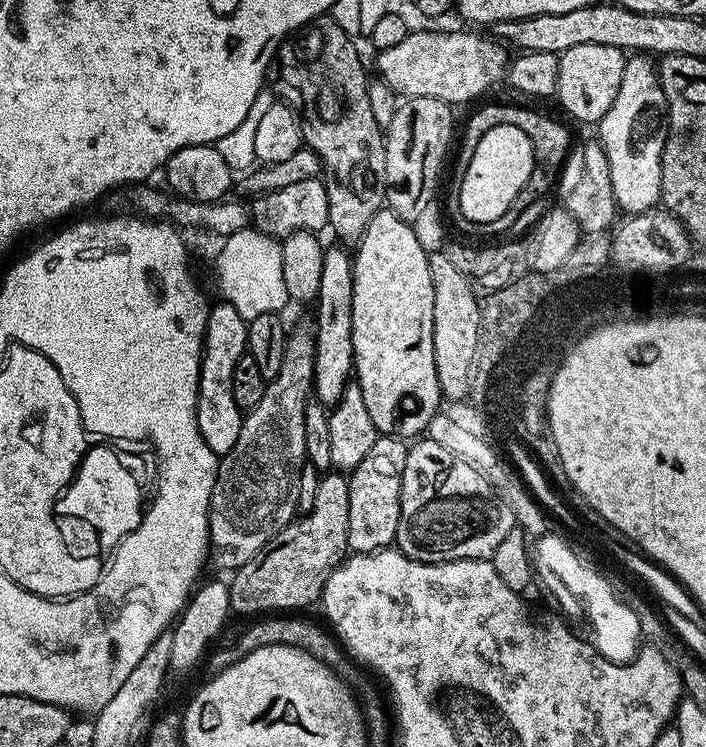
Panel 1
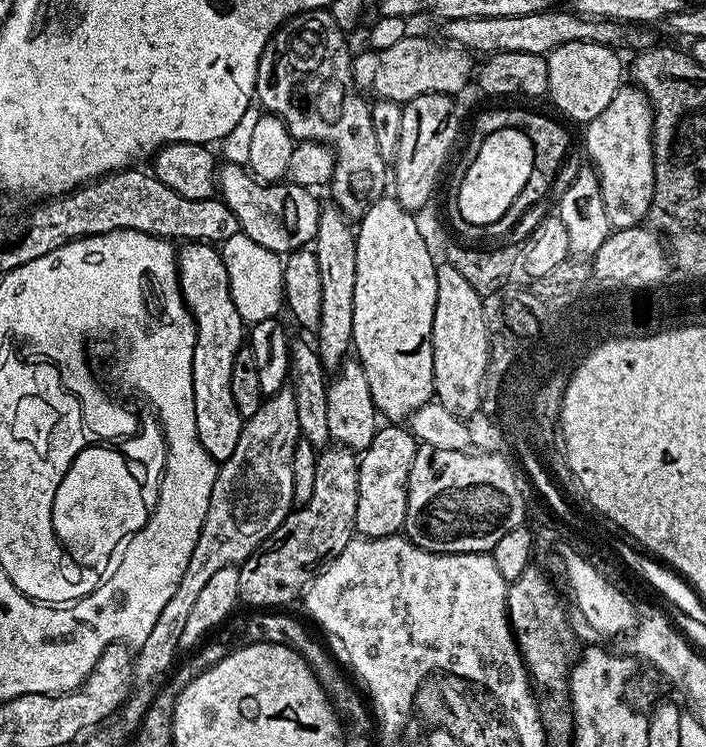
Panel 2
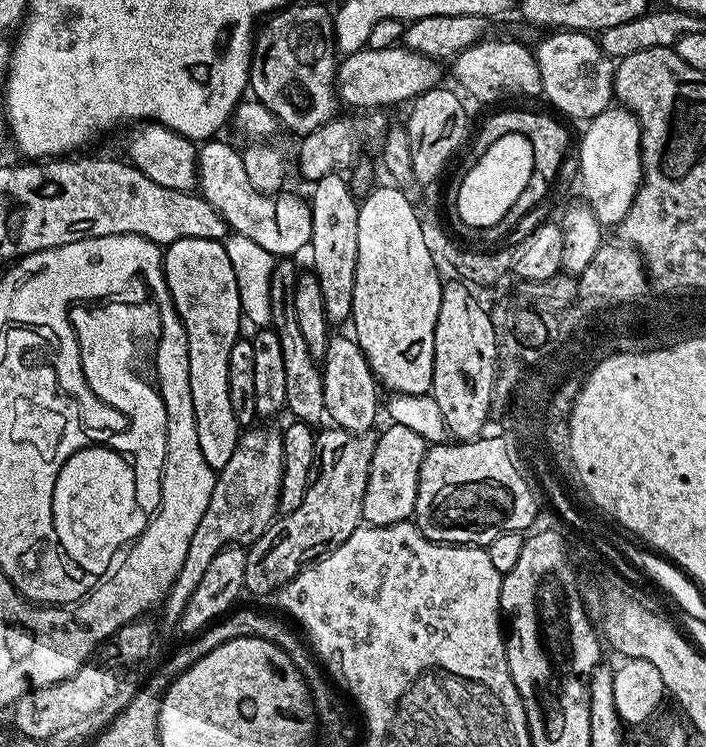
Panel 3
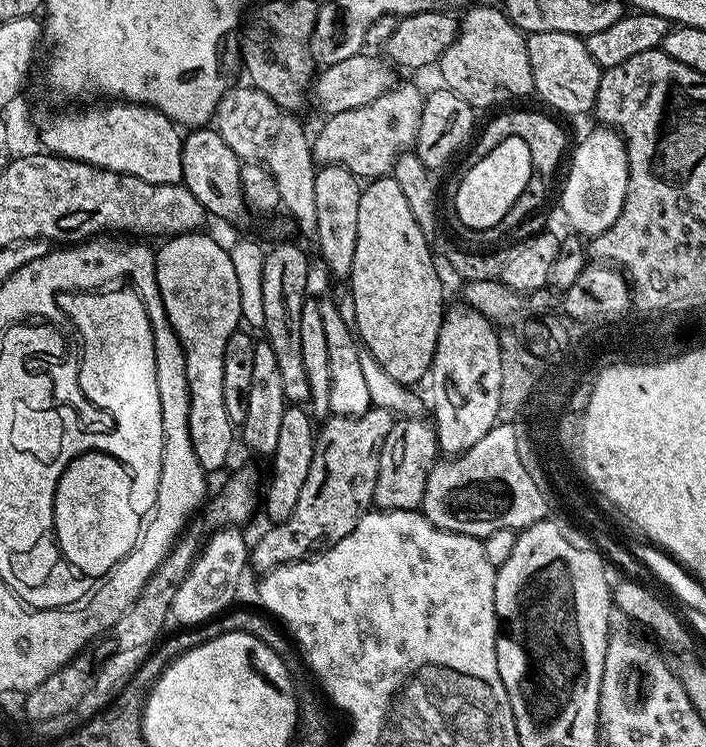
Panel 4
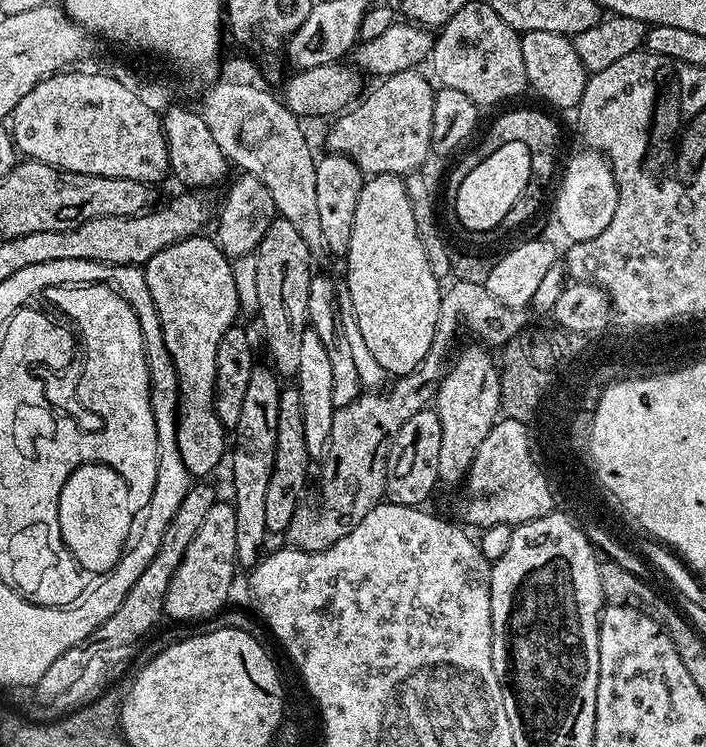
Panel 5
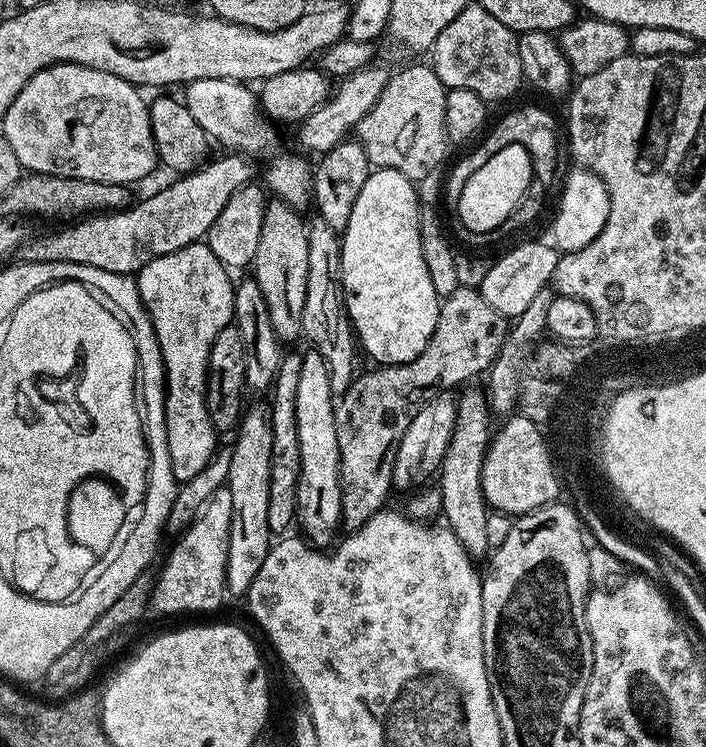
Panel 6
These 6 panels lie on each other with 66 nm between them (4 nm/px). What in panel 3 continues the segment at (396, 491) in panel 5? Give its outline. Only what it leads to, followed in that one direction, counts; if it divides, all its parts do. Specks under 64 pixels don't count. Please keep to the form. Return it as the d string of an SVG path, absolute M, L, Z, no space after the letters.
M393 422L388 426L384 433L376 436L374 458L370 462L370 478L366 482L366 498L362 498L363 523L373 528L413 519L422 458L429 450L425 440L409 427Z

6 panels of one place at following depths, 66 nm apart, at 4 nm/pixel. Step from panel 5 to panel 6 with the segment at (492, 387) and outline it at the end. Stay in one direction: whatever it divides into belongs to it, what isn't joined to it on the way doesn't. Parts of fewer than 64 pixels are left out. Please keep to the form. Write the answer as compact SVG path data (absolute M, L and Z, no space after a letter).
M465 387L456 401L456 425L450 446L440 463L438 491L443 523L473 558L481 558L484 555L487 557L490 552L486 542L486 518L490 509L484 502L482 490L482 466L490 440L490 409L485 389L472 387Z

